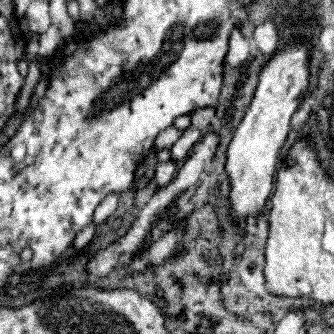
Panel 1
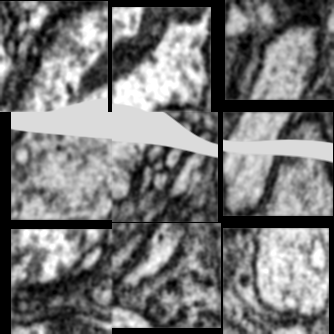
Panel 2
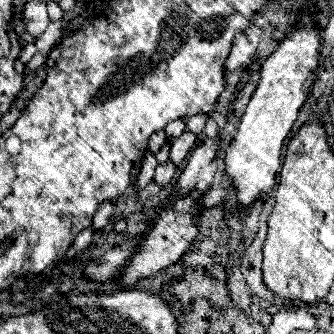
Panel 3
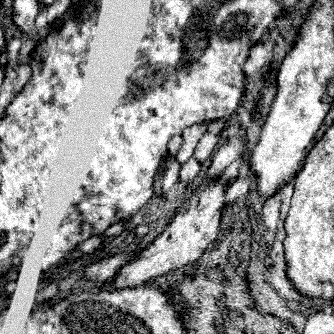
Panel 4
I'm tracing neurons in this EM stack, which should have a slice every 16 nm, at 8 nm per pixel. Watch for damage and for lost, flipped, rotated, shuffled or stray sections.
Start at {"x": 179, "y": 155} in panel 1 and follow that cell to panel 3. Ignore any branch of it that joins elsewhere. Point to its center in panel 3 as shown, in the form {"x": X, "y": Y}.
{"x": 181, "y": 148}

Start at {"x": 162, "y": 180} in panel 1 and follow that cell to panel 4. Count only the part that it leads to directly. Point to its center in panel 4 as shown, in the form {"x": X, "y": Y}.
{"x": 190, "y": 171}

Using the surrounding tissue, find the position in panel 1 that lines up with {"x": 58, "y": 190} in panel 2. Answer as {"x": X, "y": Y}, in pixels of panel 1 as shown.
{"x": 51, "y": 185}

